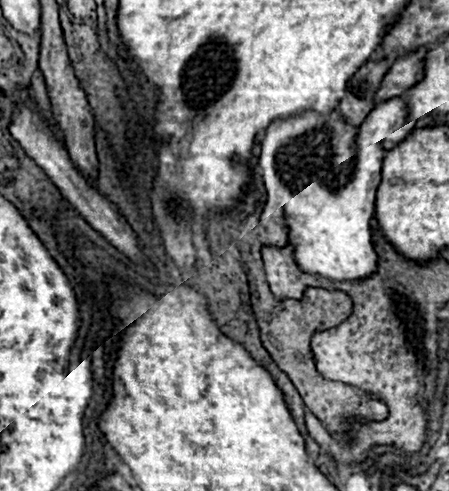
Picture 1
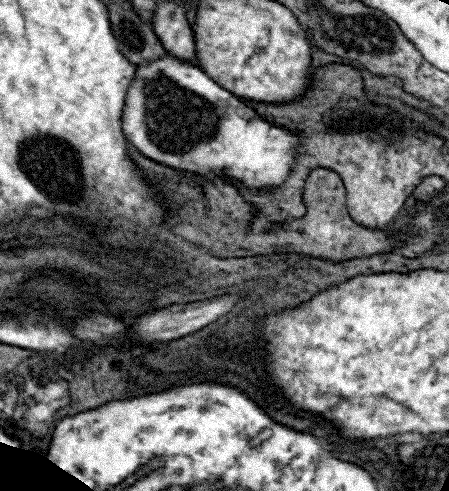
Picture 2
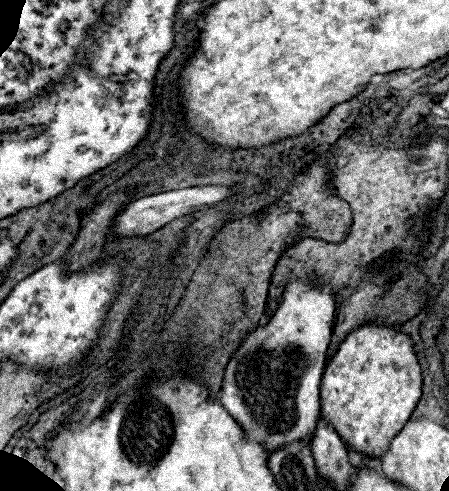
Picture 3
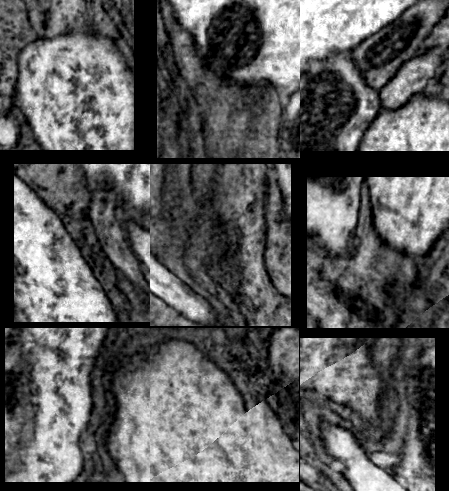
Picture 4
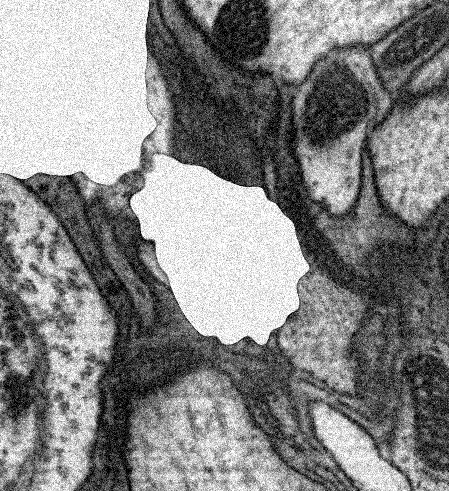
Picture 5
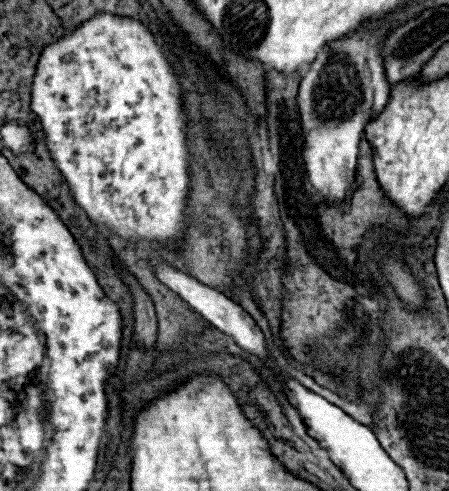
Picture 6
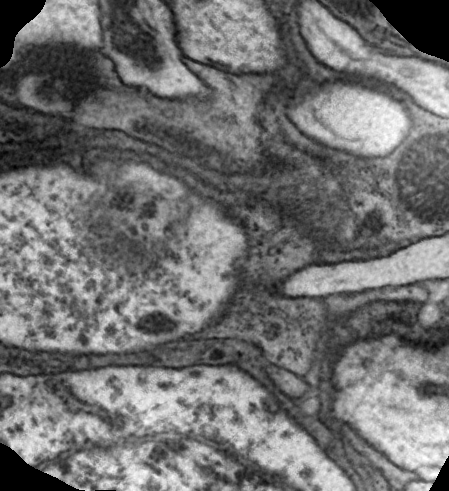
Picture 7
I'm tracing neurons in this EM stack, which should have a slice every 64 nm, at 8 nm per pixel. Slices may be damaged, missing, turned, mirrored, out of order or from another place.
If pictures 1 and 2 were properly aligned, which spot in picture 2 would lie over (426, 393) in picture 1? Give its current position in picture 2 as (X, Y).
(444, 136)

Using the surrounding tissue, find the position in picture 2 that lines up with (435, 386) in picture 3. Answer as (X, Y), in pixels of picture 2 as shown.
(292, 2)

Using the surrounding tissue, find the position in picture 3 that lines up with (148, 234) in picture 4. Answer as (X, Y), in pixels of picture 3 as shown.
(146, 222)

